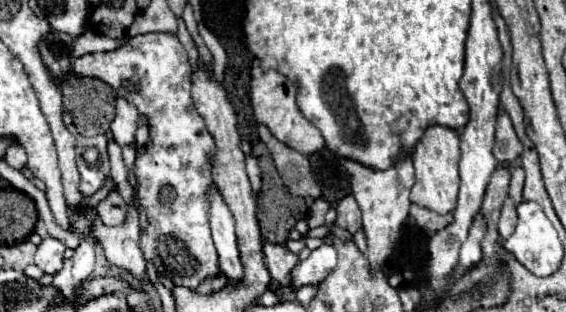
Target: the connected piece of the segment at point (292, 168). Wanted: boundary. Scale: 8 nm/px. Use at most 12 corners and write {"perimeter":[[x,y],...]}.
{"perimeter":[[265,126],[259,140],[293,196],[319,198],[309,160],[275,140]]}

